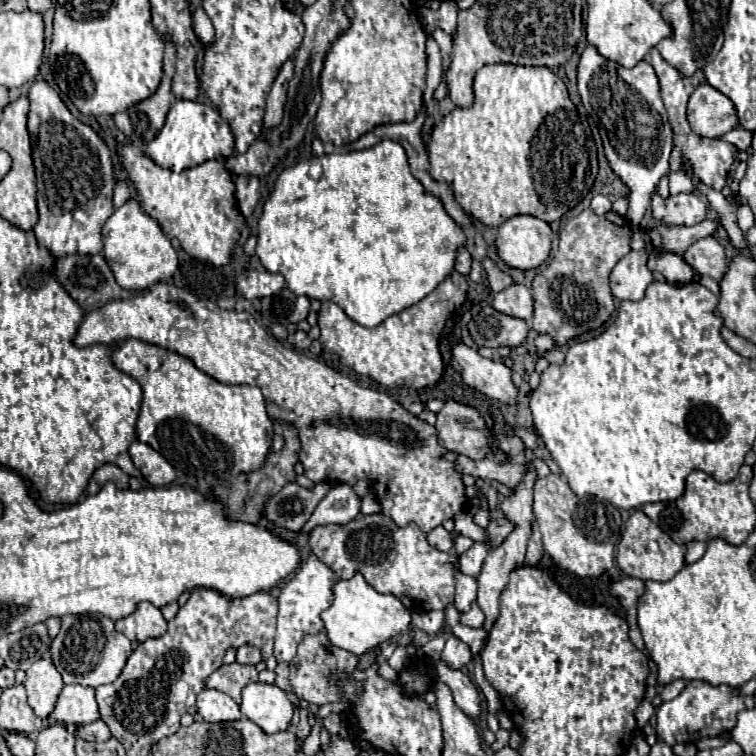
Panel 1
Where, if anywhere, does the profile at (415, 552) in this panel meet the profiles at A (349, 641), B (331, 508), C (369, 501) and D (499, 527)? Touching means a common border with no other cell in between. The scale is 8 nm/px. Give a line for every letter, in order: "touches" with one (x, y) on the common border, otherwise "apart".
A: touches (375, 588)
B: touches (336, 524)
C: touches (370, 514)
D: apart

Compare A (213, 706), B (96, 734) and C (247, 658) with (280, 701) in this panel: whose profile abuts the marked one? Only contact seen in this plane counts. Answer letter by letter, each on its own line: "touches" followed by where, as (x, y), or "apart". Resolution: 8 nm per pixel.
A: touches (239, 709)
B: apart
C: apart

